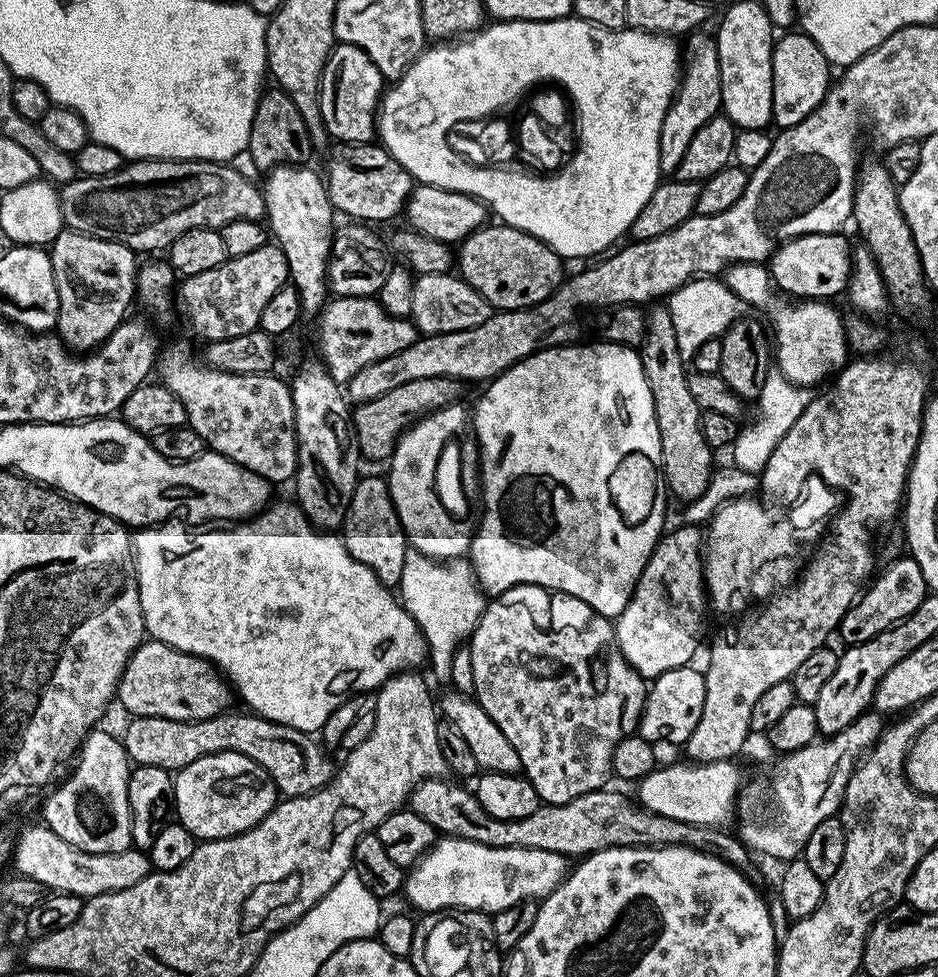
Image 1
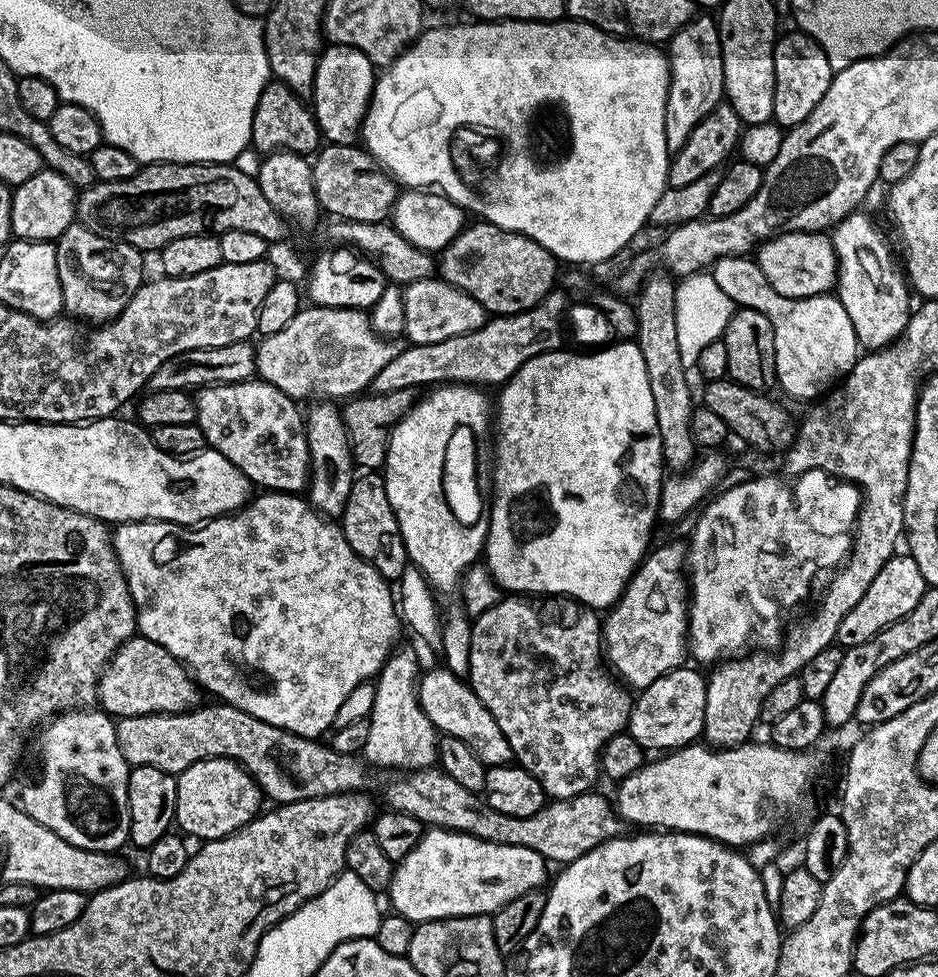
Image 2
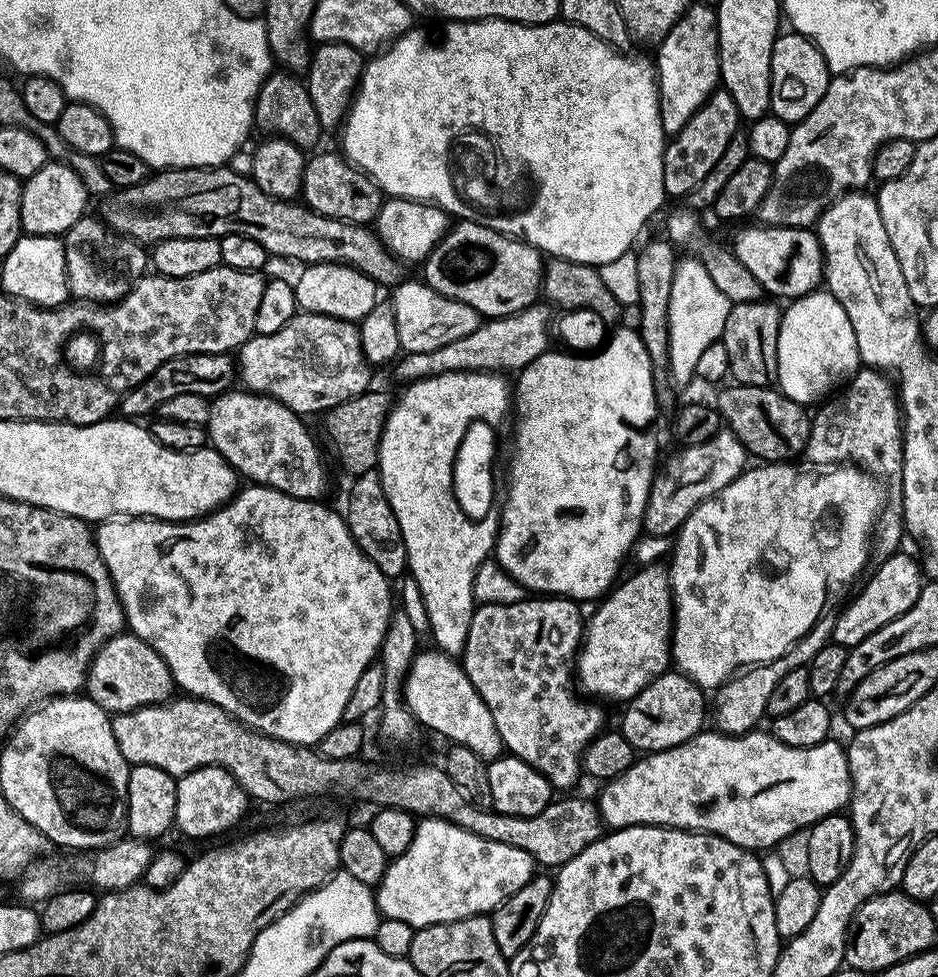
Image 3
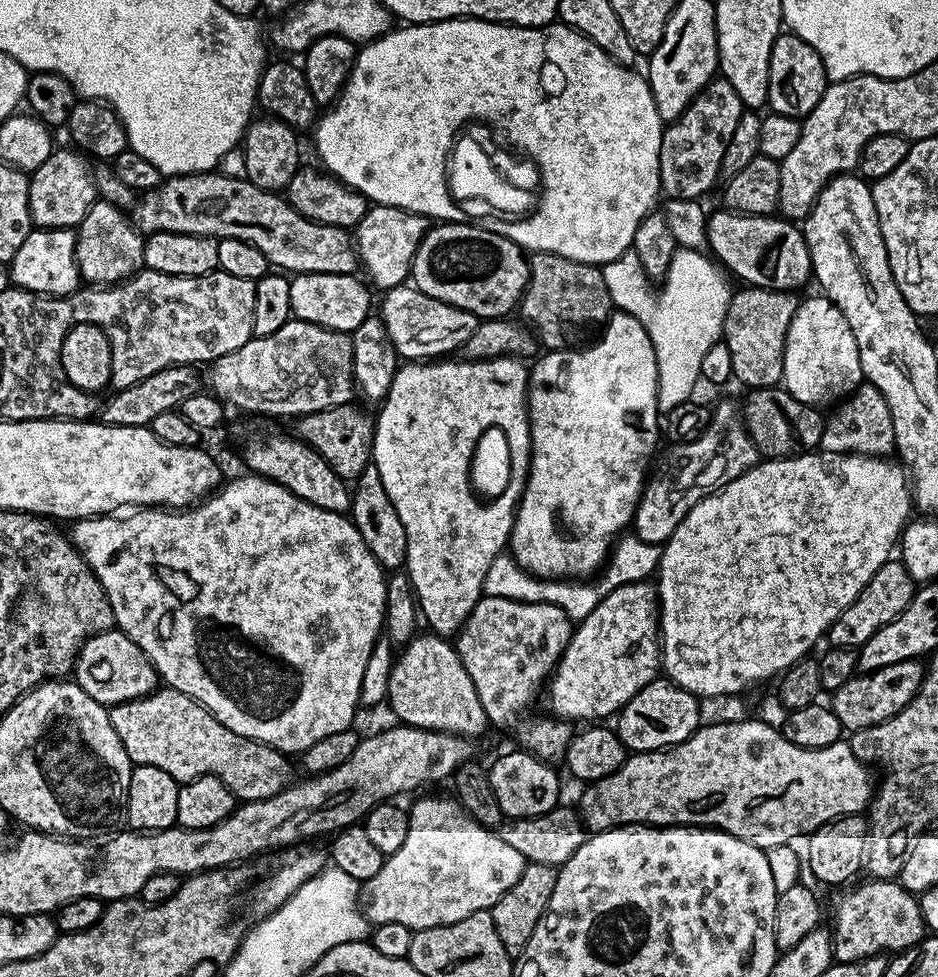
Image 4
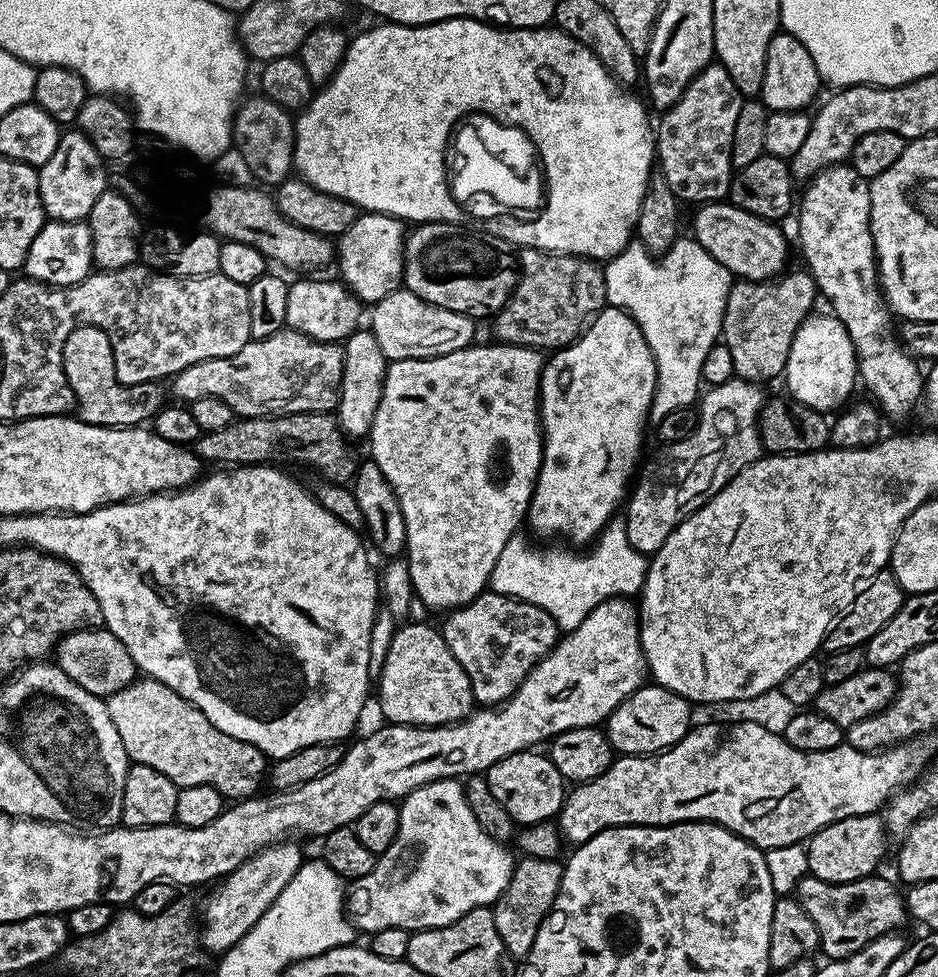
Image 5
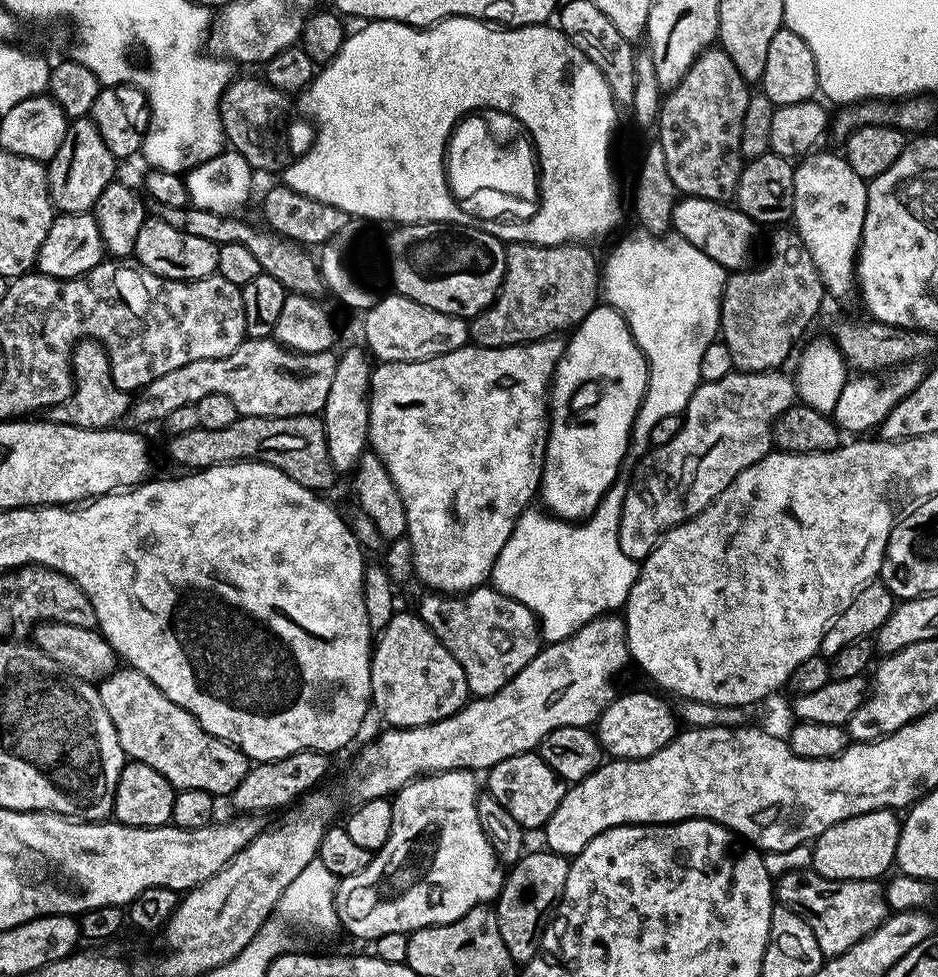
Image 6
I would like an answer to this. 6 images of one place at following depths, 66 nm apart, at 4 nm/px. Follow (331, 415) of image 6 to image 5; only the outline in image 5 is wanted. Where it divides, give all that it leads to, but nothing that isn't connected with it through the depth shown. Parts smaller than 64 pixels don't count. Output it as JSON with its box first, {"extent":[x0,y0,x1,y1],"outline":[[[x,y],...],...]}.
{"extent":[334,330,389,437],"outline":[[[357,330],[349,334],[342,344],[344,350],[344,369],[340,387],[340,403],[334,409],[339,427],[349,437],[367,437],[372,431],[374,414],[378,414],[378,402],[382,398],[382,386],[386,378],[389,360],[378,346],[378,338],[371,330]]]}

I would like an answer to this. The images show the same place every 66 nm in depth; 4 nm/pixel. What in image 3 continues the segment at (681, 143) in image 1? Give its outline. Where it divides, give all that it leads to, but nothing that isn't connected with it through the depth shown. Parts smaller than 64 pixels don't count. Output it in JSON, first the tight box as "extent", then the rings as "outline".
{"extent":[654,3,721,138],"outline":[[[693,3],[684,11],[684,16],[676,23],[674,30],[670,30],[670,34],[666,34],[666,38],[655,49],[654,67],[656,69],[656,89],[660,95],[660,117],[662,118],[662,130],[665,137],[671,138],[678,134],[678,130],[682,130],[682,126],[686,126],[686,122],[690,122],[690,118],[694,118],[694,114],[698,114],[698,110],[710,98],[710,94],[715,92],[718,85],[721,83],[720,78],[720,39],[718,38],[718,26],[716,25],[716,9],[710,3],[696,4]]]}

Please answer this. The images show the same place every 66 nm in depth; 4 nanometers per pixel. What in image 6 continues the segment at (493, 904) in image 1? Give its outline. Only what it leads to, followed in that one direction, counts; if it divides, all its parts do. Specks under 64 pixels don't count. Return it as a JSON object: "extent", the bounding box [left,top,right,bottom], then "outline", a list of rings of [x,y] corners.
{"extent":[336,771,505,942],"outline":[[[471,771],[438,772],[409,780],[391,797],[392,821],[390,838],[375,852],[366,870],[343,877],[336,886],[336,916],[343,931],[371,942],[382,934],[409,934],[418,928],[435,924],[449,924],[471,908],[479,908],[495,901],[504,884],[505,869],[496,858],[492,841],[478,822],[478,810],[474,803],[477,795],[476,780]]]}

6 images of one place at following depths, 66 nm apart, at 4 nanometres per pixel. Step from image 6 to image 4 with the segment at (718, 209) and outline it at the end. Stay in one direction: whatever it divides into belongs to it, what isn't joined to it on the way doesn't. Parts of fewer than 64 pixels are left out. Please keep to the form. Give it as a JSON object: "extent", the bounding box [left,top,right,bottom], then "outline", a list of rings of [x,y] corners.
{"extent":[707,211,813,292],"outline":[[[719,211],[707,217],[708,246],[711,255],[729,273],[732,271],[738,279],[744,280],[740,282],[753,288],[790,292],[800,290],[807,280],[813,279],[812,259],[806,238],[793,221],[775,215],[742,216],[739,212]]]}

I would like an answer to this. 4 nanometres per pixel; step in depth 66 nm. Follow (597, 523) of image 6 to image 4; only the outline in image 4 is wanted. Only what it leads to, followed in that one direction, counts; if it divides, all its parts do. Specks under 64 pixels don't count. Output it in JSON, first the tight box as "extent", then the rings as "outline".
{"extent":[483,534,661,622],"outline":[[[635,534],[621,535],[615,541],[602,571],[595,577],[596,584],[581,582],[576,578],[542,580],[538,576],[531,576],[525,568],[520,568],[511,554],[501,554],[494,558],[494,562],[490,562],[490,570],[484,579],[483,595],[517,600],[523,604],[553,604],[568,615],[569,621],[579,622],[586,618],[586,614],[590,614],[590,610],[594,610],[594,606],[598,606],[602,596],[610,594],[618,586],[626,586],[639,580],[647,581],[659,569],[661,551],[661,545],[642,542],[642,538]]]}

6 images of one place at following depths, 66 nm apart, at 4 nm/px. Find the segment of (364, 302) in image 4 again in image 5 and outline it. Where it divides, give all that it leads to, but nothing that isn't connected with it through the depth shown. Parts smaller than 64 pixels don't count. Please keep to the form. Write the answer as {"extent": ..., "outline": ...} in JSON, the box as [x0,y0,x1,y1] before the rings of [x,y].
{"extent":[286,280,362,344],"outline":[[[292,280],[286,298],[286,325],[292,332],[301,332],[311,340],[335,344],[347,340],[360,324],[362,301],[347,284],[336,280]]]}

